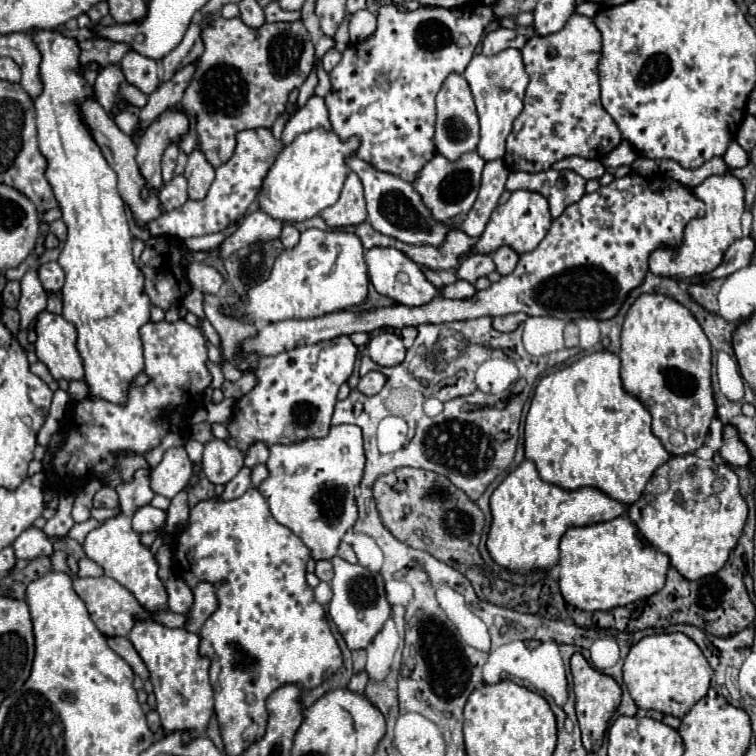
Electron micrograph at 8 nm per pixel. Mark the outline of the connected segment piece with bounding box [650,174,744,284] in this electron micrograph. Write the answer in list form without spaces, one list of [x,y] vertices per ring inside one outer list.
[[[732,174],[726,176],[710,176],[700,186],[694,188],[694,194],[706,202],[706,216],[694,218],[686,230],[684,240],[676,248],[658,248],[650,256],[650,272],[654,276],[672,278],[680,284],[700,284],[704,282],[706,274],[722,264],[726,248],[742,238],[740,216],[744,212],[744,188],[738,178]]]

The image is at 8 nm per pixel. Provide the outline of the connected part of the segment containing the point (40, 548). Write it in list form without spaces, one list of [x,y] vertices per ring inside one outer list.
[[[30,526],[16,538],[14,552],[16,558],[28,558],[28,560],[38,556],[52,556],[52,542],[40,528]]]

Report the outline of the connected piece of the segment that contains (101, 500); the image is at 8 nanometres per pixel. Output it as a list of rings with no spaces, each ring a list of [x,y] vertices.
[[[102,486],[100,492],[94,496],[94,508],[118,508],[118,494],[110,486]]]

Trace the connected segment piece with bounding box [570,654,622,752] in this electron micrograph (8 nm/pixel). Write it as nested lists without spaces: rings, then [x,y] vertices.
[[[574,654],[570,660],[570,666],[572,666],[572,676],[574,676],[576,714],[578,714],[578,724],[582,730],[582,744],[588,752],[596,752],[604,742],[604,732],[608,730],[610,718],[614,716],[616,708],[620,706],[622,690],[614,678],[602,674],[600,670],[590,668],[590,664],[584,660],[582,654]]]

